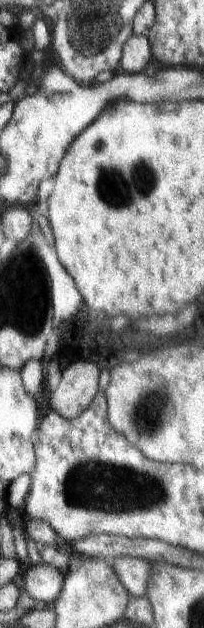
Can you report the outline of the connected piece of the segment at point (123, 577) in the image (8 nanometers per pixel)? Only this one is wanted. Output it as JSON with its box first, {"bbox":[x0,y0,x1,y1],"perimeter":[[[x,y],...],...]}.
{"bbox":[110,557,152,597],"perimeter":[[[118,557],[110,561],[115,577],[133,597],[146,596],[152,562],[136,557]]]}

